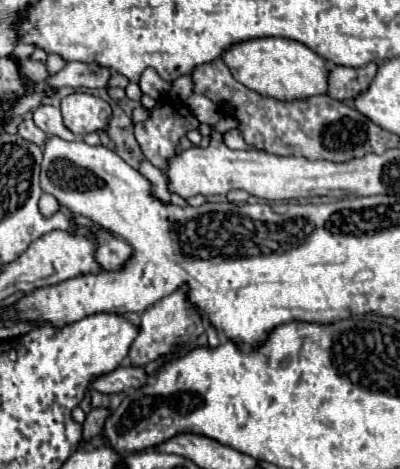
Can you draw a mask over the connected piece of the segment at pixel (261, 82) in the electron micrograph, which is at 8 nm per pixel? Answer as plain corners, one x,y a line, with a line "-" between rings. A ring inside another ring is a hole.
252,38
232,44
224,50
222,60
230,68
232,76
246,88
272,96
276,100
296,100
324,94
328,90
326,60
322,60
308,46
288,38

